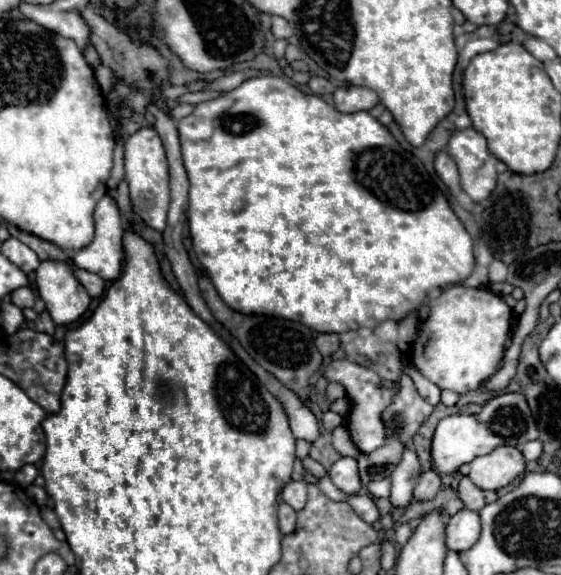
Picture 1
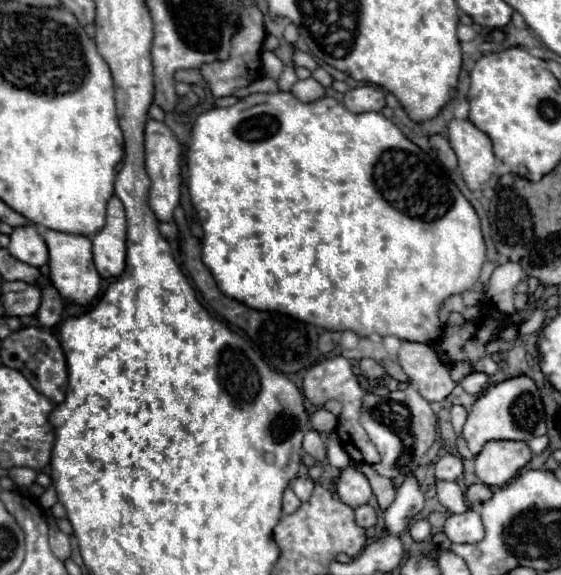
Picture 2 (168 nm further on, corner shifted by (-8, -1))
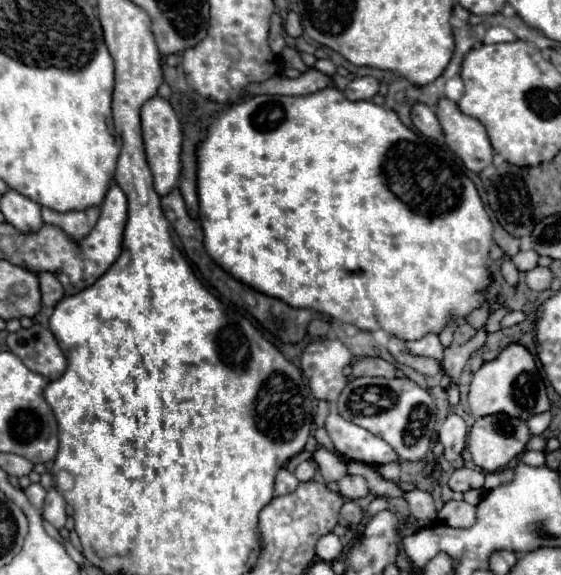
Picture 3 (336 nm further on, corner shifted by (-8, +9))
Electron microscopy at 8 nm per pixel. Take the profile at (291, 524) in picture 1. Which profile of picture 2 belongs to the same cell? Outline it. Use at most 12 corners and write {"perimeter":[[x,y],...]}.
{"perimeter":[[288,488],[284,492],[282,512],[292,514],[300,508],[300,500]]}

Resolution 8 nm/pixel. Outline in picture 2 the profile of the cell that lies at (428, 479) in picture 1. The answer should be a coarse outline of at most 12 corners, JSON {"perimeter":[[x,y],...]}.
{"perimeter":[[446,454],[436,462],[436,480],[462,476],[462,458]]}

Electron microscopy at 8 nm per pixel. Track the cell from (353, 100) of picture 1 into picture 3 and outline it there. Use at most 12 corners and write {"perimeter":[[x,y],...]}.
{"perimeter":[[356,78],[344,90],[348,100],[372,100],[378,80]]}

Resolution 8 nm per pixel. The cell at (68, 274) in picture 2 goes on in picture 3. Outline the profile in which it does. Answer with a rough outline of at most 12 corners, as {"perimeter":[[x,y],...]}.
{"perimeter":[[42,208],[48,224],[80,240],[96,224],[100,208],[56,212]]}

